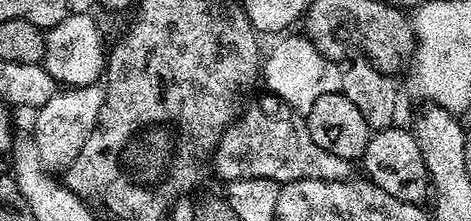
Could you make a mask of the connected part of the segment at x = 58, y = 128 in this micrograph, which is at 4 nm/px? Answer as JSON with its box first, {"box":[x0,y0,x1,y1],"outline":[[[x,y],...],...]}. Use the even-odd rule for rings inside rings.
{"box":[34,83,106,170],"outline":[[[99,83],[84,85],[81,88],[65,87],[53,94],[45,105],[35,113],[36,132],[34,139],[38,154],[42,154],[44,167],[56,170],[79,157],[86,142],[91,140],[102,120],[106,107],[106,92]],[[96,128],[96,129],[95,129]]]}

